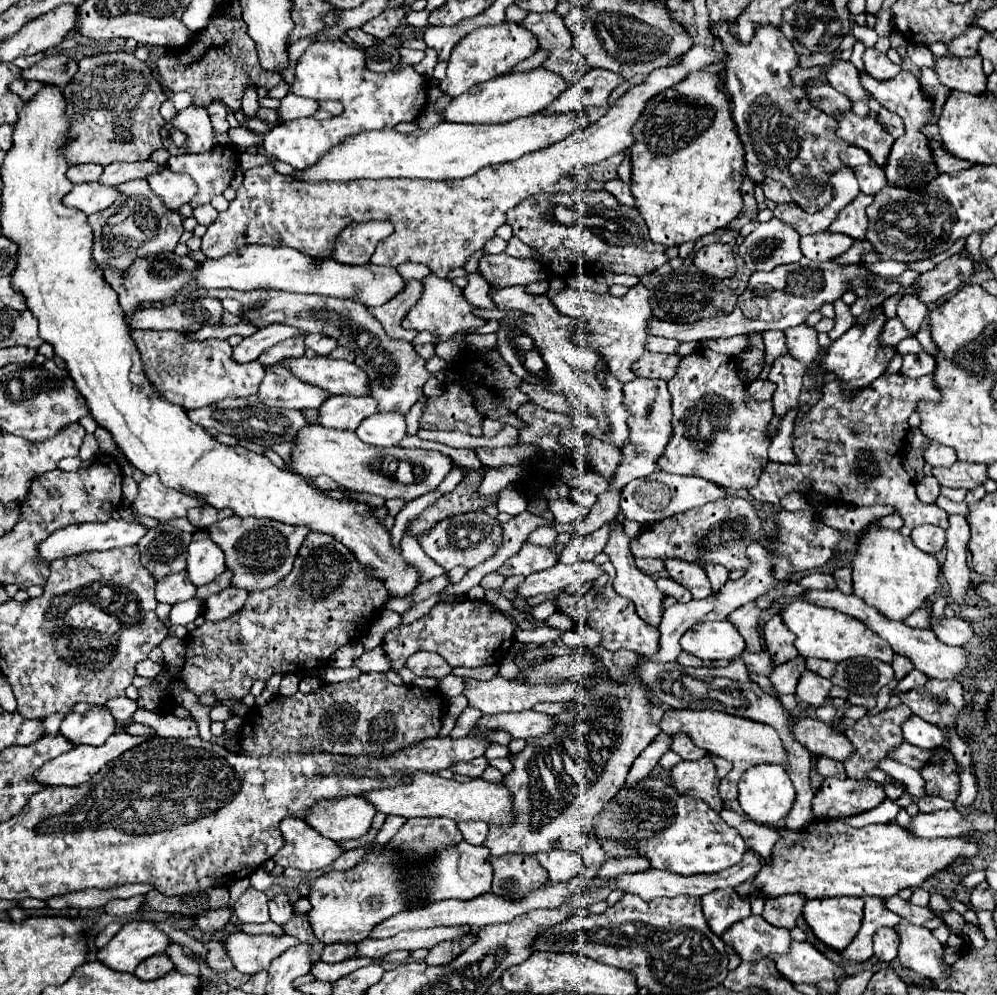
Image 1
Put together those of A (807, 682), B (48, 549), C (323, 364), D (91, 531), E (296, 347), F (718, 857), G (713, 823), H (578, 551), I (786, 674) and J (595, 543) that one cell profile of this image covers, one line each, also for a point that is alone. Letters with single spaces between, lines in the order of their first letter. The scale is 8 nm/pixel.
A
B D
C
E
F G
H J
I

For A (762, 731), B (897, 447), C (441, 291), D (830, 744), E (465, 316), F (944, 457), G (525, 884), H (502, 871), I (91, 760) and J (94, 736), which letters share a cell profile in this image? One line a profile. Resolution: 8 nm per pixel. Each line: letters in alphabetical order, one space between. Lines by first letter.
A
B
C E
D
F
G H
I
J

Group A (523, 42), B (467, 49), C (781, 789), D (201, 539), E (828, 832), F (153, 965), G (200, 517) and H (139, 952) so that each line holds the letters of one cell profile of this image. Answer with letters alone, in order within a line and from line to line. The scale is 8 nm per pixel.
A B
C
D
E
F
G
H

